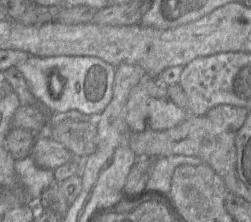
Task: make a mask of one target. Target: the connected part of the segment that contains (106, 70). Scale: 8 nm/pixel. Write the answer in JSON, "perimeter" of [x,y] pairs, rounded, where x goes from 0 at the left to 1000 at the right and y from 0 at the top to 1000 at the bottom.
{"perimeter":[[[120,248],[64,306],[151,464],[199,514],[307,495],[359,532],[386,532],[446,446],[458,302],[390,257]]]}

